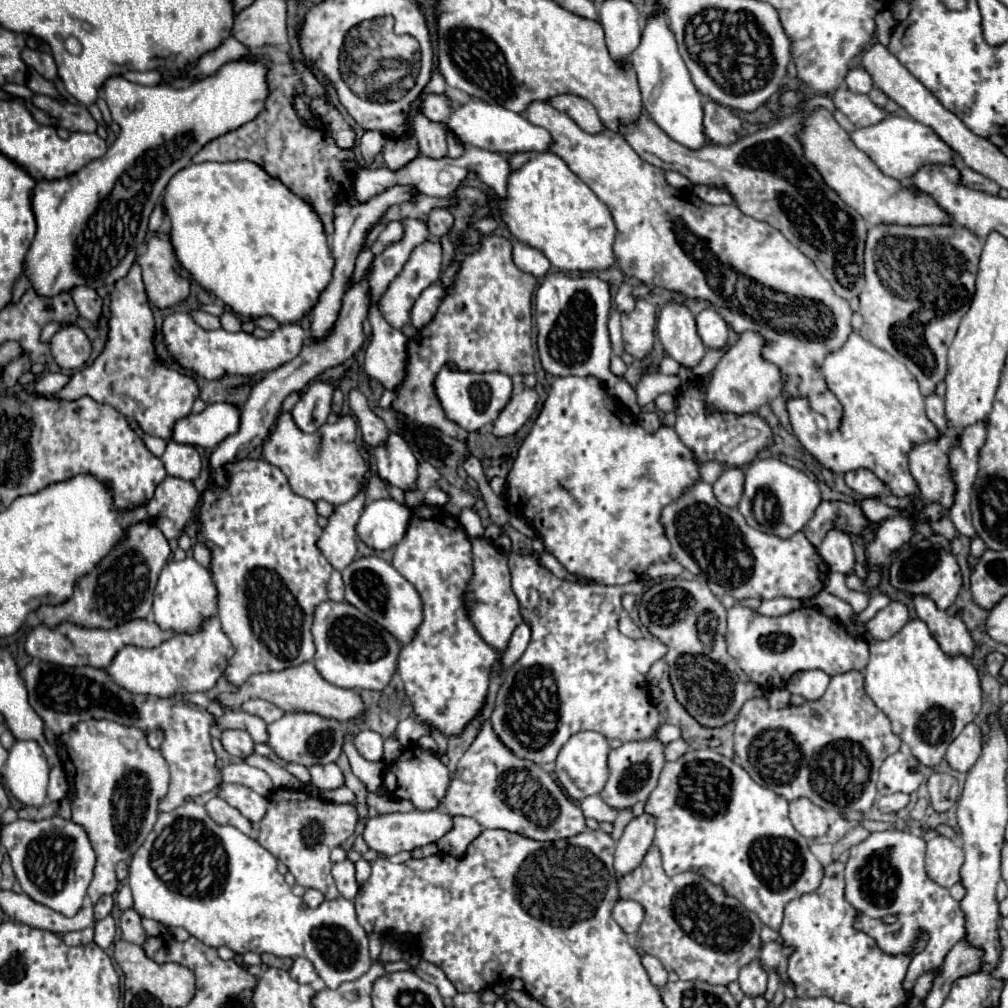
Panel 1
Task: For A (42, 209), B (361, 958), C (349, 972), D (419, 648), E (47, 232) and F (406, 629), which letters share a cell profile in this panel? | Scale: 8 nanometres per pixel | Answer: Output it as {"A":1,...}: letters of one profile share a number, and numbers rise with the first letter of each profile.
{"A":1,"B":2,"C":2,"D":3,"E":1,"F":4}

